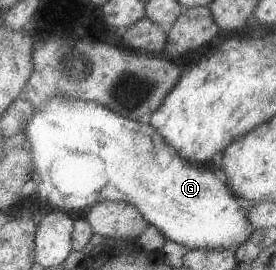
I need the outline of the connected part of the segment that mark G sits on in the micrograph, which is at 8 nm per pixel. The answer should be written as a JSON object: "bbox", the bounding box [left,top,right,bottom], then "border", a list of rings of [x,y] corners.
{"bbox":[26,97,253,249],"border":[[[54,97],[44,109],[33,114],[26,134],[33,156],[31,178],[40,180],[36,200],[46,202],[46,208],[72,215],[78,210],[102,201],[125,202],[136,207],[146,222],[154,225],[168,241],[190,249],[232,249],[243,244],[253,233],[247,210],[238,204],[238,197],[227,183],[220,181],[203,166],[189,163],[162,140],[151,124],[141,123],[115,113],[92,101]]]}

